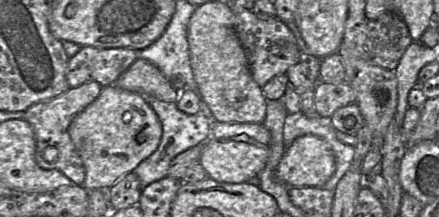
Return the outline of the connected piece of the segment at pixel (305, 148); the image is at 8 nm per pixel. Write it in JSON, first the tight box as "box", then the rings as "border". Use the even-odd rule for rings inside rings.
{"box":[275,134,335,187],"border":[[[308,134],[296,138],[286,148],[275,177],[288,187],[322,187],[335,169],[331,145],[323,138]]]}

